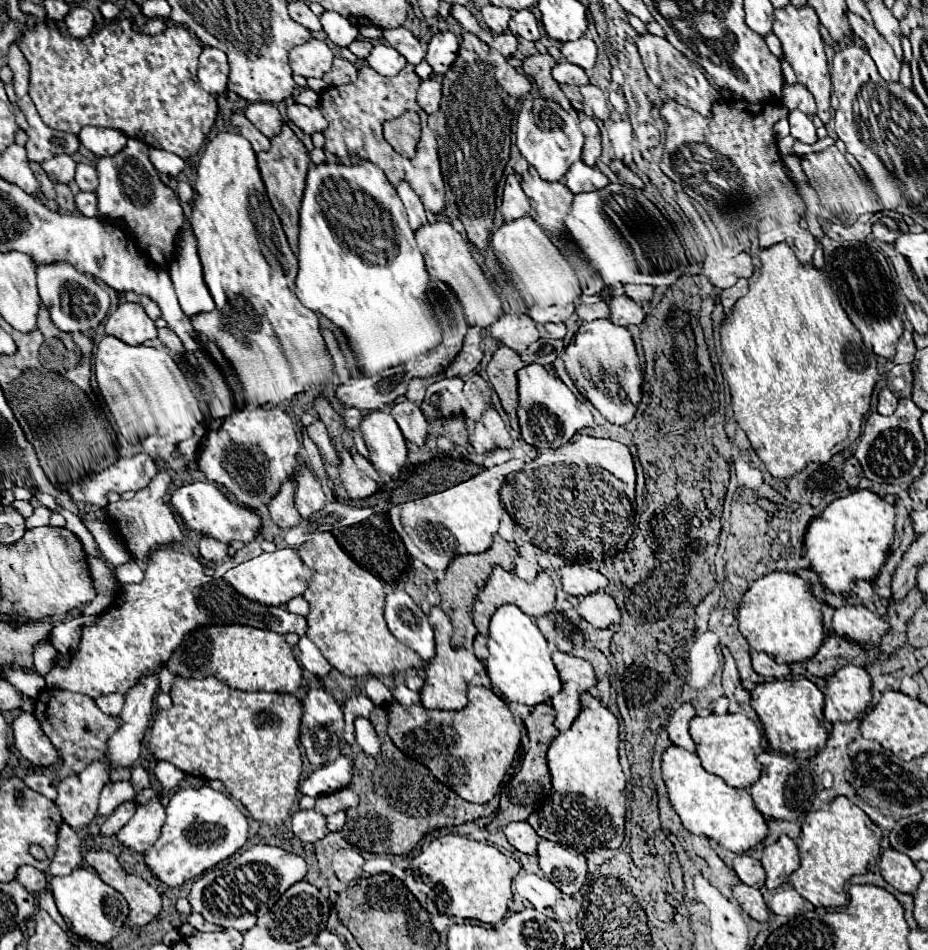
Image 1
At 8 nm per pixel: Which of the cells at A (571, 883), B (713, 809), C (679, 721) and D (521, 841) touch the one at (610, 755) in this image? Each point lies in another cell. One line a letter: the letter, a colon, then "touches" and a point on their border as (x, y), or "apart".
A: touches (562, 845)
B: apart
C: apart
D: touches (533, 829)

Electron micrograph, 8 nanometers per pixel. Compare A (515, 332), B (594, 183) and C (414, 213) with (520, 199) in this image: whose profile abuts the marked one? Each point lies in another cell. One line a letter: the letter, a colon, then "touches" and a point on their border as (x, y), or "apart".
A: apart
B: apart
C: apart

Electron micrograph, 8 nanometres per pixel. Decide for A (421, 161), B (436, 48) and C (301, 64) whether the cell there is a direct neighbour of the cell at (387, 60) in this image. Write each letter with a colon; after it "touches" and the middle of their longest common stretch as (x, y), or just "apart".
A: touches (384, 74)
B: apart
C: apart

